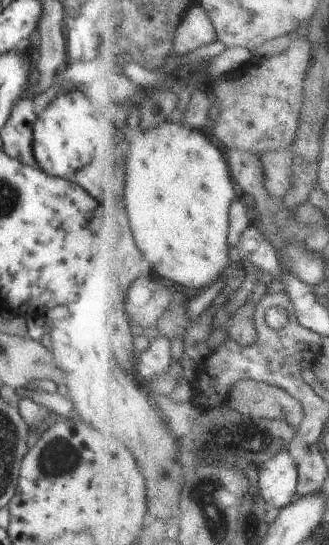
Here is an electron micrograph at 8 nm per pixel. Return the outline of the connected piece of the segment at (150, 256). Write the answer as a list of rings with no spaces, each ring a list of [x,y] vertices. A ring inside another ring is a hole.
[[[177,116],[151,129],[130,127],[127,137],[131,142],[131,153],[125,197],[131,225],[147,266],[170,284],[197,288],[202,292],[208,290],[220,280],[231,262],[232,204],[236,202],[236,196],[242,194],[236,192],[230,164],[222,150],[202,130],[183,123]]]

